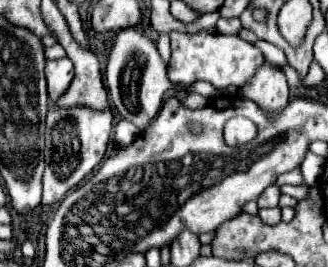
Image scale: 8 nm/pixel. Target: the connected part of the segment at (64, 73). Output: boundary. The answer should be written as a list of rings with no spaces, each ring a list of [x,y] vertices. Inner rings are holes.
[[[69,58],[47,60],[45,78],[47,78],[49,98],[51,98],[51,102],[55,102],[57,96],[61,96],[61,92],[65,92],[65,88],[69,88],[69,84],[73,80],[73,62]]]

